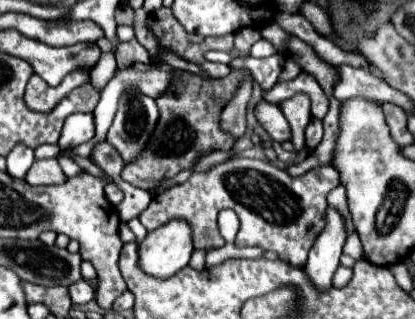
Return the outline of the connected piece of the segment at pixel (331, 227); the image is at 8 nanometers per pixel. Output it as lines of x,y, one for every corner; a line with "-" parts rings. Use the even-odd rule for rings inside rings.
328,208
326,228
316,238
308,254
308,260
304,264
304,272
308,280
320,294
328,292
328,288
332,286
332,276
340,266
338,260
342,256
344,240
346,240
346,230
344,230
342,216
334,208

